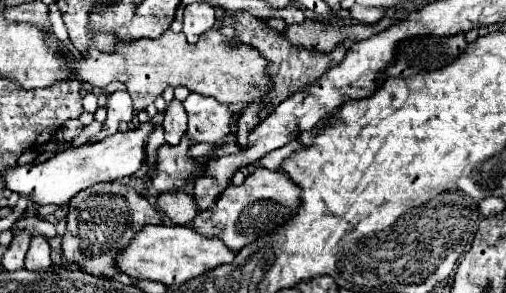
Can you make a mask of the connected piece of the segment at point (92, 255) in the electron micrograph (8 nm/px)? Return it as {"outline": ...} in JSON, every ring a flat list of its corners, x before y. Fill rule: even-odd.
{"outline":[[112,182,112,184,94,184,68,204,66,216,68,228,62,238,62,256,66,262,76,264,82,272,92,276,118,276,122,274,116,266,118,254,130,244,130,240,146,224,162,224,162,214,130,186]]}

